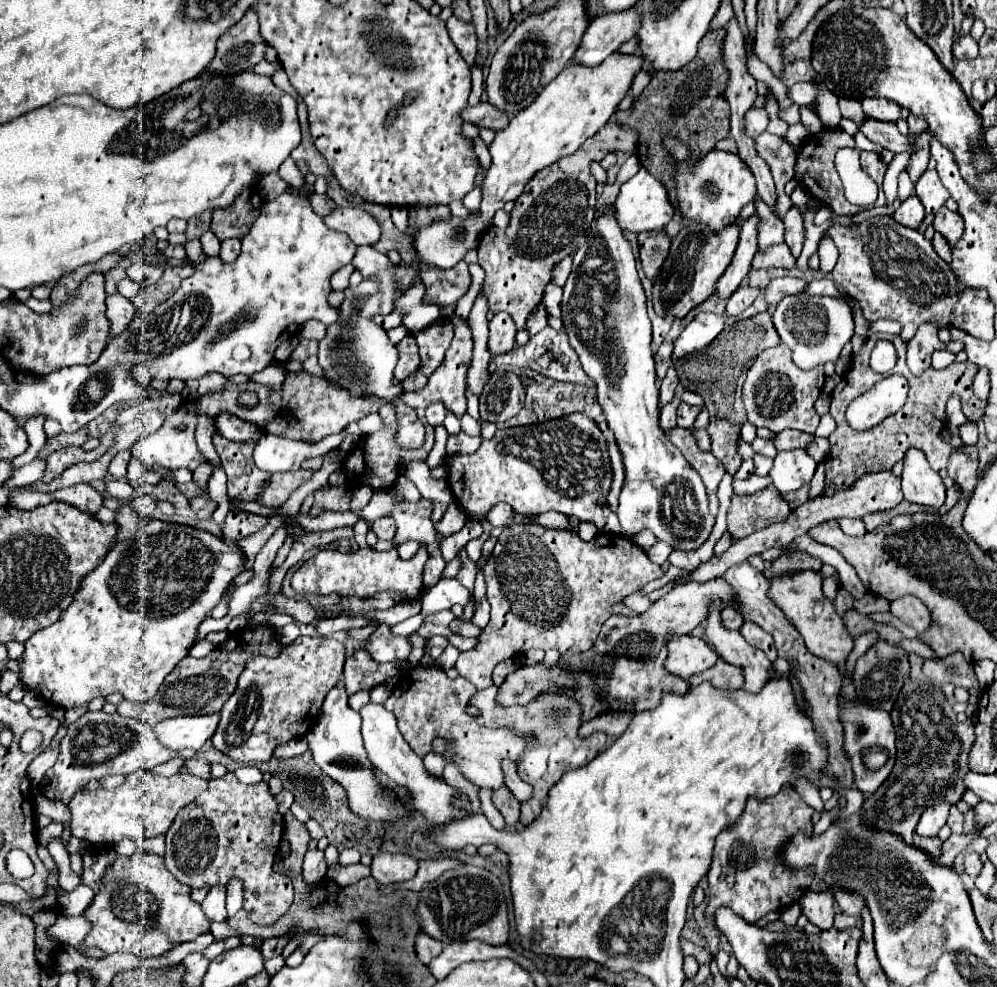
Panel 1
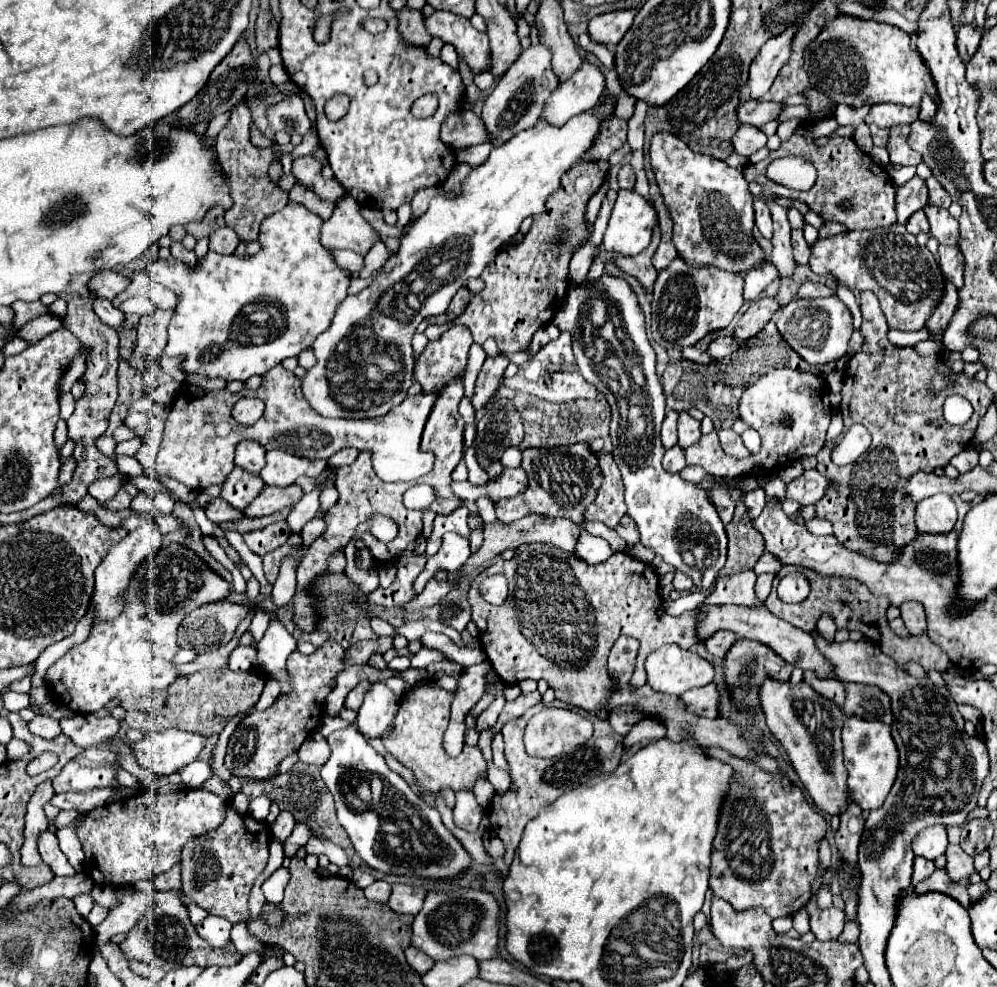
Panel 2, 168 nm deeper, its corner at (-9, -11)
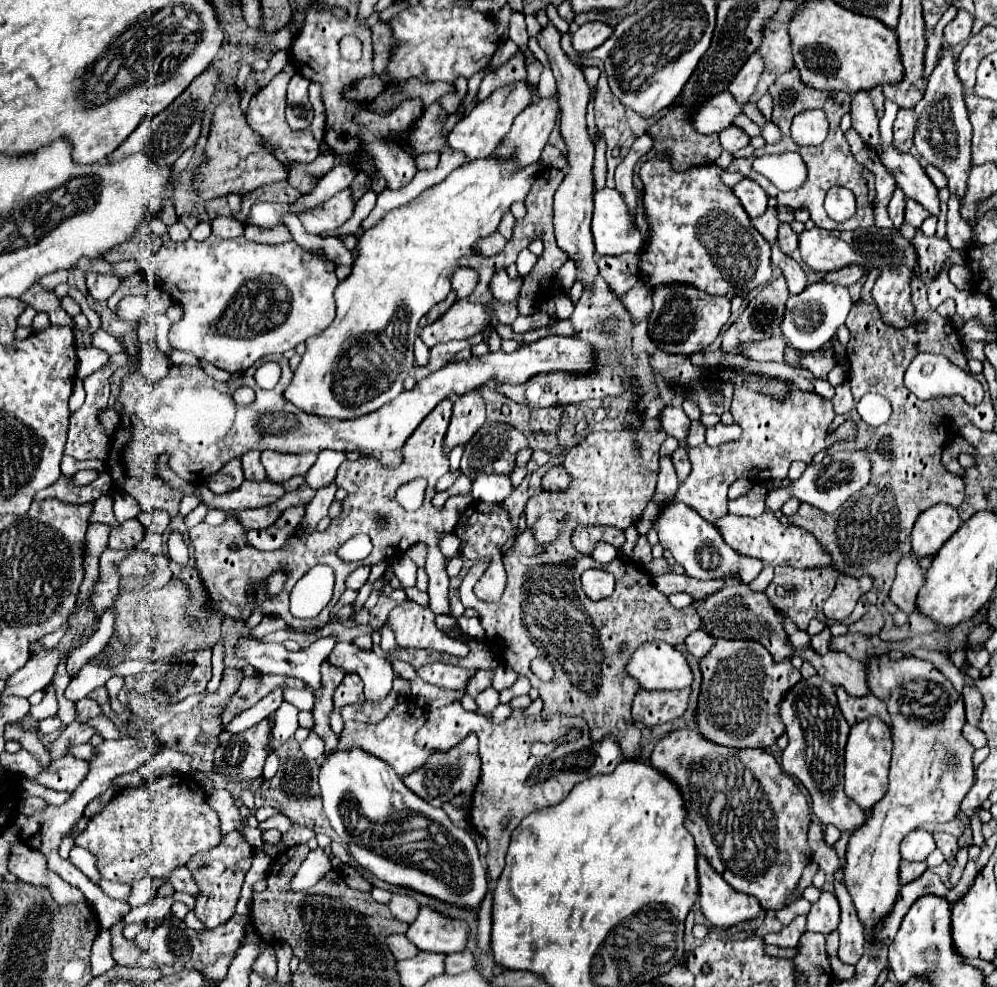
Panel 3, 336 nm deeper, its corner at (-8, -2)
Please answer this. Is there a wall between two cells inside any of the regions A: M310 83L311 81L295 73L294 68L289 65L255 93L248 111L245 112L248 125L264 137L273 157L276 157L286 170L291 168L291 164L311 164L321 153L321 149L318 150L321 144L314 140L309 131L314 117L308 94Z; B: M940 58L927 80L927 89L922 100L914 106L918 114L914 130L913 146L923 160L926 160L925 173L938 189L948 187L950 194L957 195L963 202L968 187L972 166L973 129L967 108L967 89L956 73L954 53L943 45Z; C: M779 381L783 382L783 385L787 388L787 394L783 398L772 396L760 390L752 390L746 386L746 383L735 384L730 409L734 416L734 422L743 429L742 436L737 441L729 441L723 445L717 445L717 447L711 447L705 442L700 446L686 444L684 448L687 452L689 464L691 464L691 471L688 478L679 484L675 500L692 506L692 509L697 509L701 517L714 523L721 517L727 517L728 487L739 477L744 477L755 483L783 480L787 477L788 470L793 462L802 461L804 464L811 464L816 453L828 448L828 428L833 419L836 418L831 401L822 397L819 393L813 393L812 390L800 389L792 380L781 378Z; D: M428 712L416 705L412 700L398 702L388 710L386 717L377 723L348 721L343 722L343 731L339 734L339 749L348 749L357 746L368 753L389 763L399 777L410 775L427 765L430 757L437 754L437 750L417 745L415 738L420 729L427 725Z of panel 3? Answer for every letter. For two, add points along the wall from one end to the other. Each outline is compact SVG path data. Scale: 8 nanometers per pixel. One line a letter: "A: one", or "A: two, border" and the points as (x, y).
A: two, border (295, 74), (289, 79), (287, 84), (284, 118), (293, 129), (308, 130)
B: two, border (927, 164), (933, 164), (945, 176), (947, 186)
C: one
D: one

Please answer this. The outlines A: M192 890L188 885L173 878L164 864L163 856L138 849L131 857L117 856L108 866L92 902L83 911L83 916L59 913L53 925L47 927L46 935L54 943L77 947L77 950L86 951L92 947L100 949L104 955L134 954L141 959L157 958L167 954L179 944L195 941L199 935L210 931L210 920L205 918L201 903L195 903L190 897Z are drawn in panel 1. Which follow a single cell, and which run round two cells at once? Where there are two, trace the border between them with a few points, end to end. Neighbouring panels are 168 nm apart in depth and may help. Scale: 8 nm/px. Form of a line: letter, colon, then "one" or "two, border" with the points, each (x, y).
A: two, border (83, 916), (90, 924), (90, 929), (77, 946)

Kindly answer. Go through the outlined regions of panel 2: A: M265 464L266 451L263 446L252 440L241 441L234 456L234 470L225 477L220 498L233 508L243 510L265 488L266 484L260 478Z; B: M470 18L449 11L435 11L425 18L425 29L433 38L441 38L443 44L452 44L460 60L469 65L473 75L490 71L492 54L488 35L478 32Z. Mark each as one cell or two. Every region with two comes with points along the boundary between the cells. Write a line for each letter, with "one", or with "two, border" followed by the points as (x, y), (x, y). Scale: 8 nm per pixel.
A: two, border (234, 466), (238, 465), (250, 473), (259, 475)
B: one

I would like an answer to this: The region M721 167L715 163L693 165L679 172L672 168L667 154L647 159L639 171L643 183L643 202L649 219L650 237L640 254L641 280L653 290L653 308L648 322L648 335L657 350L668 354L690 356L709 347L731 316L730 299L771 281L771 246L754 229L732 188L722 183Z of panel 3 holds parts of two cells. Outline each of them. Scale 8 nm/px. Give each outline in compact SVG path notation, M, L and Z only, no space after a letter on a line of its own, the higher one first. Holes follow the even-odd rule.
M656 154L653 159L647 159L642 168L639 171L639 177L643 183L643 202L646 208L647 217L649 219L650 237L647 242L644 243L643 251L640 254L640 275L641 280L649 285L649 288L654 288L661 283L670 282L684 282L694 285L696 288L706 291L711 295L727 295L728 298L734 298L734 296L745 296L749 291L755 289L758 286L768 284L771 281L772 270L771 266L771 246L754 229L752 226L751 218L744 210L744 206L740 203L740 199L736 197L732 188L722 183L721 167L718 167L715 163L708 165L693 165L689 169L679 172L672 168L671 158L667 154Z
M661 283L652 288L653 308L648 322L648 335L657 350L668 354L690 356L709 347L731 316L727 295L711 295L690 283Z

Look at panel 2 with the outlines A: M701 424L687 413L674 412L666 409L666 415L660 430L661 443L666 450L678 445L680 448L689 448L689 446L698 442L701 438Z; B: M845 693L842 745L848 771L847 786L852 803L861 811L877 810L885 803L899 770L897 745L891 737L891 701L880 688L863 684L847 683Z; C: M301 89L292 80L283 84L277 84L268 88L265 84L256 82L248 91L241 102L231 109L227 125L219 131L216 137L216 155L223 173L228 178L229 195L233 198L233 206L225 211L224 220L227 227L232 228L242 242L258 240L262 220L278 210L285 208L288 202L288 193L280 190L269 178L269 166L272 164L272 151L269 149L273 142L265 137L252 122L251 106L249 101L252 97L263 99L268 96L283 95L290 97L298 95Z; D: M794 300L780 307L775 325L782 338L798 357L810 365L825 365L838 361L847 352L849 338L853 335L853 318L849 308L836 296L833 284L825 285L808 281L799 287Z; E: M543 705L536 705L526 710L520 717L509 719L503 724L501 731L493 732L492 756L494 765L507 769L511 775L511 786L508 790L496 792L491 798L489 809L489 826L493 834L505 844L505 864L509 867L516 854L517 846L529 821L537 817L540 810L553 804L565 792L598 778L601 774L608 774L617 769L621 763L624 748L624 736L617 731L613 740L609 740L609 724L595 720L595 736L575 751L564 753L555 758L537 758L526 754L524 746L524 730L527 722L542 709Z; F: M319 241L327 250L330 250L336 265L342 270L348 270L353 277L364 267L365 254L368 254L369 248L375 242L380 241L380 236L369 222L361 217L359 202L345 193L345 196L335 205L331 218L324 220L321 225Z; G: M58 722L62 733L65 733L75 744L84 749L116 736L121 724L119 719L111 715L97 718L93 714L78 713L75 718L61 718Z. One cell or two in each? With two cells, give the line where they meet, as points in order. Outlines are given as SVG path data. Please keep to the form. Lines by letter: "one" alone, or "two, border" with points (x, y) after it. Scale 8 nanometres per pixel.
A: two, border (678, 413), (676, 418), (678, 444)
B: two, border (844, 715), (856, 715), (868, 720), (882, 721), (889, 725)
C: two, border (252, 122), (248, 128), (249, 140), (260, 149), (268, 149)
D: two, border (834, 295), (812, 298), (797, 297)
E: two, border (500, 731), (503, 739), (503, 754), (507, 763), (507, 769)
F: two, border (330, 251), (336, 248), (349, 249), (364, 256)
G: one

